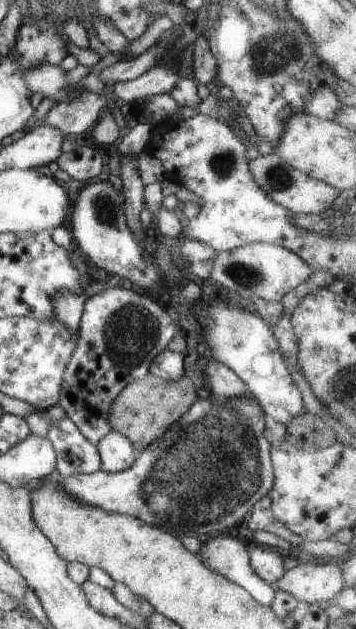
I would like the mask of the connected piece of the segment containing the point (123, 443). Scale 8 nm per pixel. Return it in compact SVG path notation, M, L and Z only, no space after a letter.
M112 430L102 437L96 447L101 461L100 470L106 473L124 471L136 461L140 454L139 451L132 449L132 443L126 435Z

